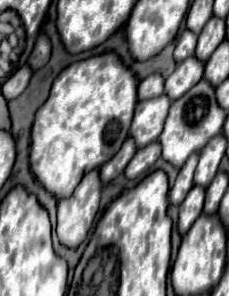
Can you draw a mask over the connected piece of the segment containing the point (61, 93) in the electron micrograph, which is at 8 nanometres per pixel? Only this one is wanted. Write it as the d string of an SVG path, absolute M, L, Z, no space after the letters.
M105 52L65 68L53 82L47 102L37 110L31 132L31 170L57 200L69 198L83 174L99 170L129 136L137 104L137 78L113 54Z

